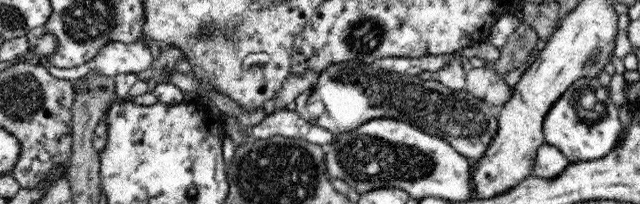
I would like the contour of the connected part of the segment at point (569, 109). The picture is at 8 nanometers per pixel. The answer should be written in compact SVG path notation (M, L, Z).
M579 78L551 106L543 122L545 142L558 148L570 163L587 162L607 156L616 147L623 126L619 108L597 78Z

